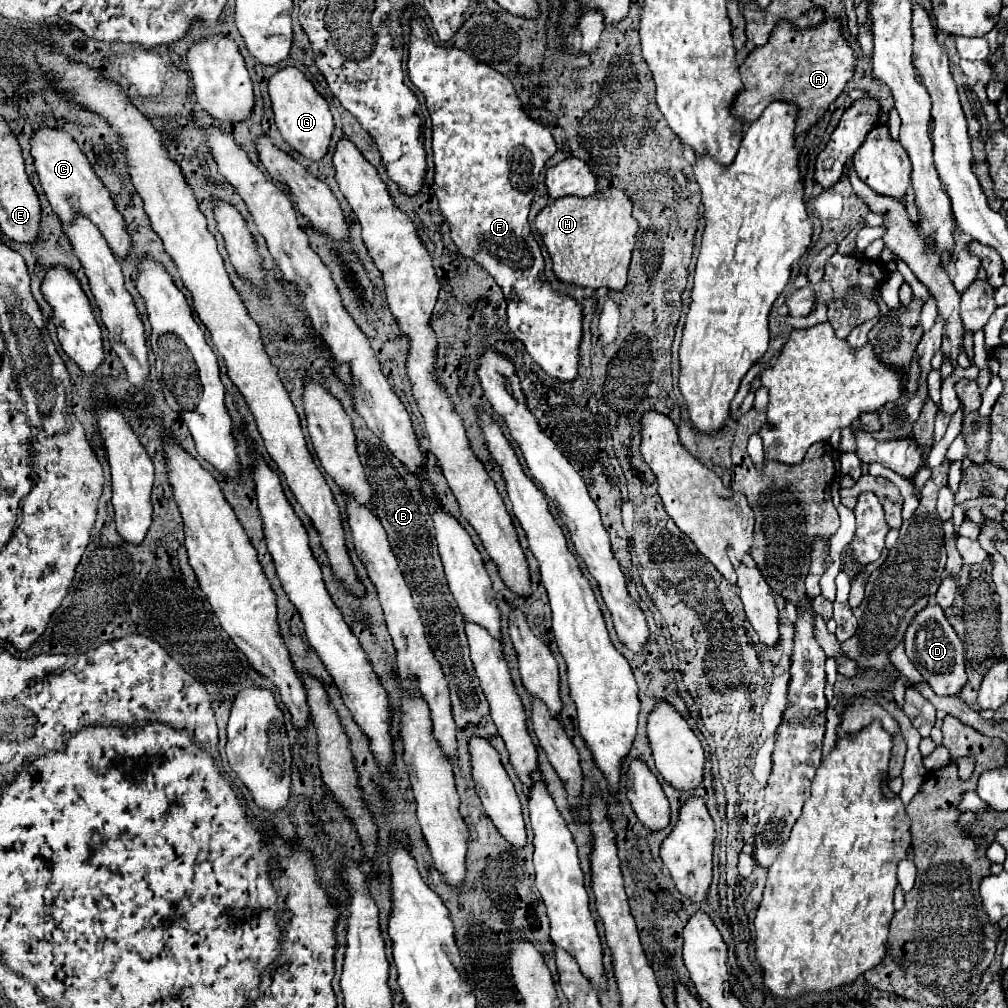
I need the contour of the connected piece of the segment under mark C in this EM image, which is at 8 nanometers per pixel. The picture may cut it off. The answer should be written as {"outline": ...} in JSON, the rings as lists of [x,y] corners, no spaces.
{"outline":[[[41,126],[31,140],[31,146],[33,146],[31,154],[35,158],[35,170],[39,174],[39,182],[57,218],[63,224],[71,224],[75,216],[89,216],[89,220],[103,232],[111,252],[119,260],[127,258],[127,252],[133,248],[133,242],[131,234],[127,232],[125,218],[117,210],[109,188],[105,188],[101,178],[95,174],[95,170],[91,168],[87,156],[81,152],[77,142],[67,132]]]}

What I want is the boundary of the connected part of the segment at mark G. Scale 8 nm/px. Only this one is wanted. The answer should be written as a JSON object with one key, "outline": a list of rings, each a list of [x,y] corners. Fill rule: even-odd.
{"outline":[[[285,66],[277,70],[269,80],[269,96],[273,104],[275,124],[285,138],[285,142],[309,160],[321,160],[327,152],[331,134],[333,134],[333,116],[325,98],[313,88],[311,80],[297,68]]]}

